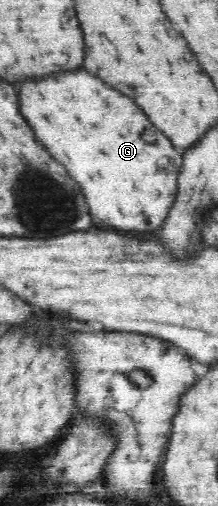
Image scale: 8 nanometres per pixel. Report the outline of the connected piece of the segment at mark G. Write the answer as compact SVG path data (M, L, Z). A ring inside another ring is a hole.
M85 71L55 77L37 85L27 83L19 87L19 91L23 113L31 123L37 139L43 141L53 159L63 163L69 175L79 183L81 193L87 197L95 219L133 237L151 237L152 233L161 229L177 197L177 175L182 166L183 154L173 149L171 141L165 135L157 137L157 129L147 121L141 109L137 109L137 105L129 97L117 93L115 89L109 89L107 85L97 81L97 77L87 75ZM161 157L169 157L173 163L155 163Z

